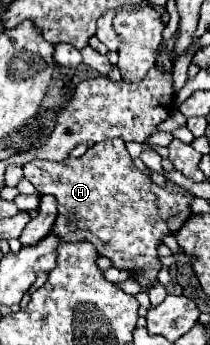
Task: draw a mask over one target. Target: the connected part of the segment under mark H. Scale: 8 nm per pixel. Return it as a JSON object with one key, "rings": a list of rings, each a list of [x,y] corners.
{"rings":[[[107,139],[101,143],[95,143],[87,149],[87,153],[79,159],[69,157],[63,163],[51,163],[35,159],[27,165],[23,165],[25,177],[35,185],[35,189],[41,195],[55,195],[57,197],[57,221],[55,221],[55,233],[63,241],[91,241],[101,255],[109,257],[113,261],[113,267],[117,269],[129,269],[135,273],[137,281],[143,281],[147,289],[151,289],[157,283],[157,271],[161,267],[157,259],[157,245],[165,235],[173,235],[179,225],[191,215],[189,201],[191,193],[187,193],[183,187],[167,181],[167,187],[157,187],[153,181],[149,181],[133,163],[129,153],[125,151],[123,139]]]}

